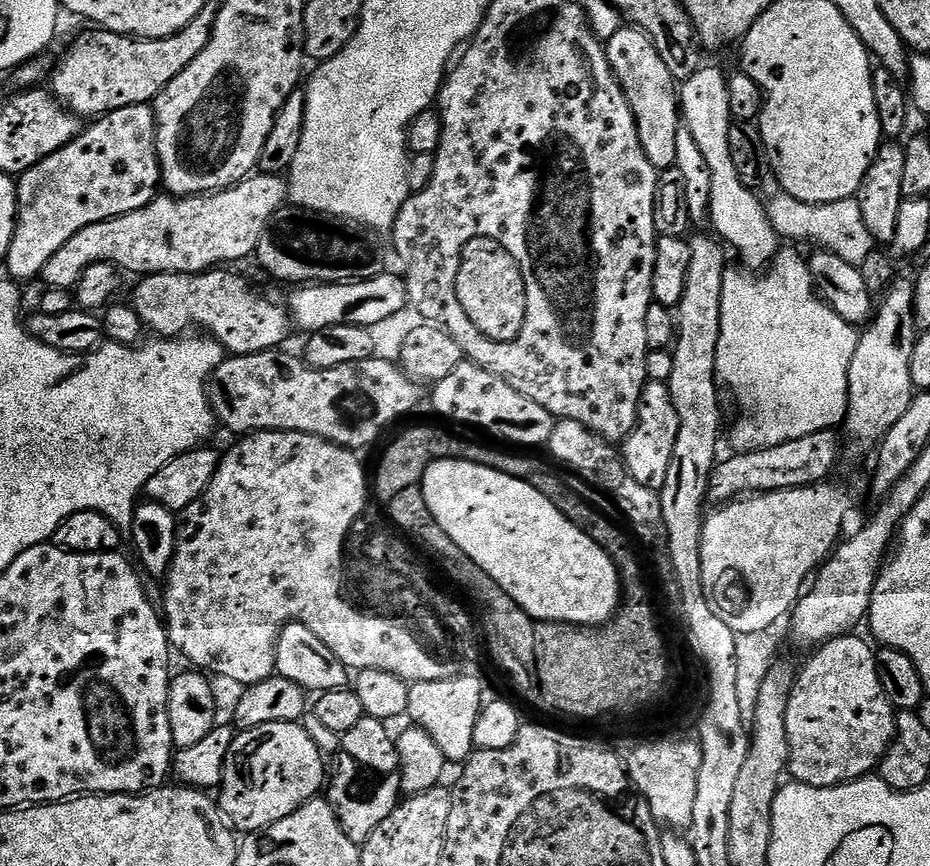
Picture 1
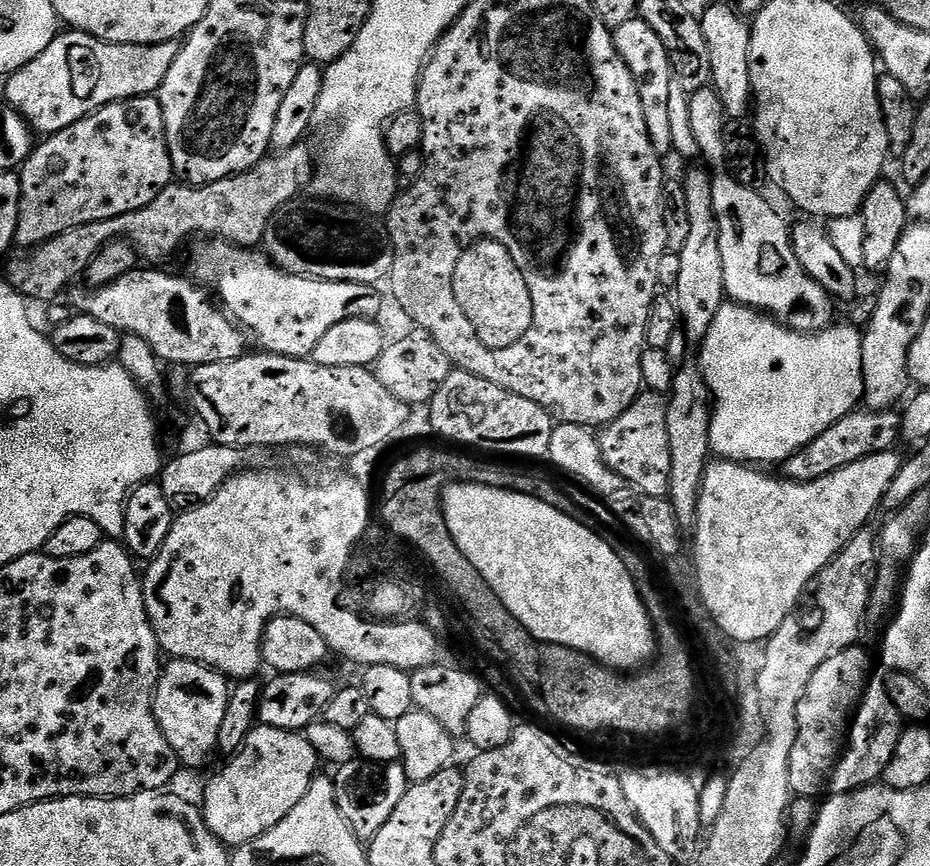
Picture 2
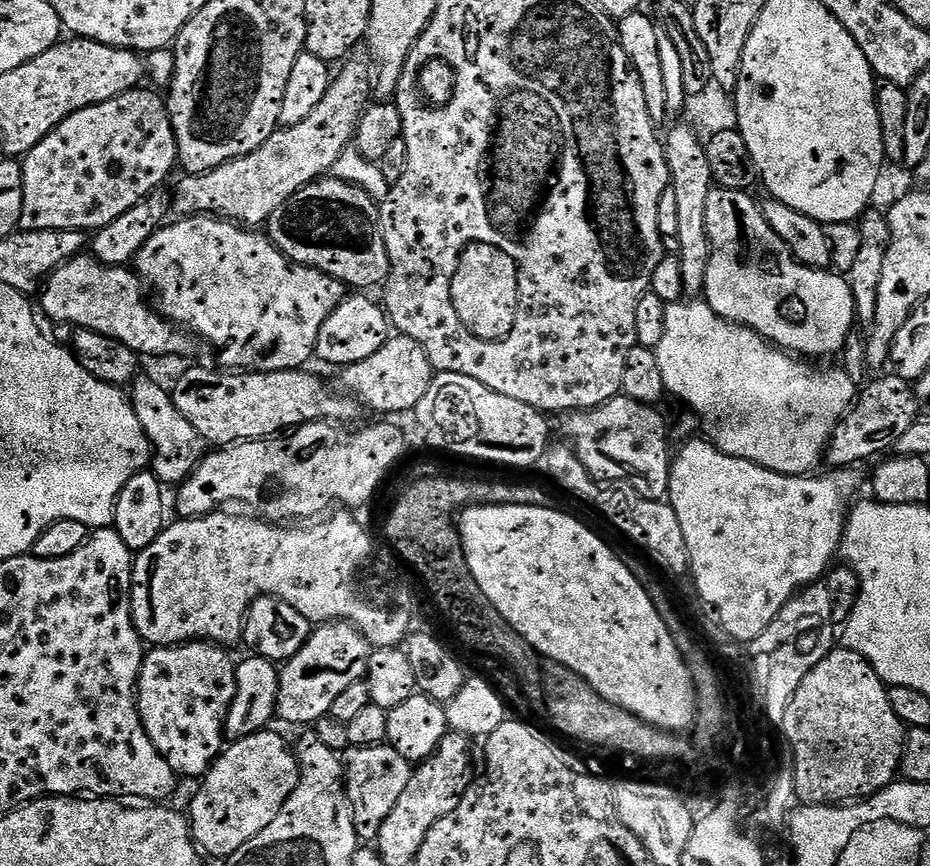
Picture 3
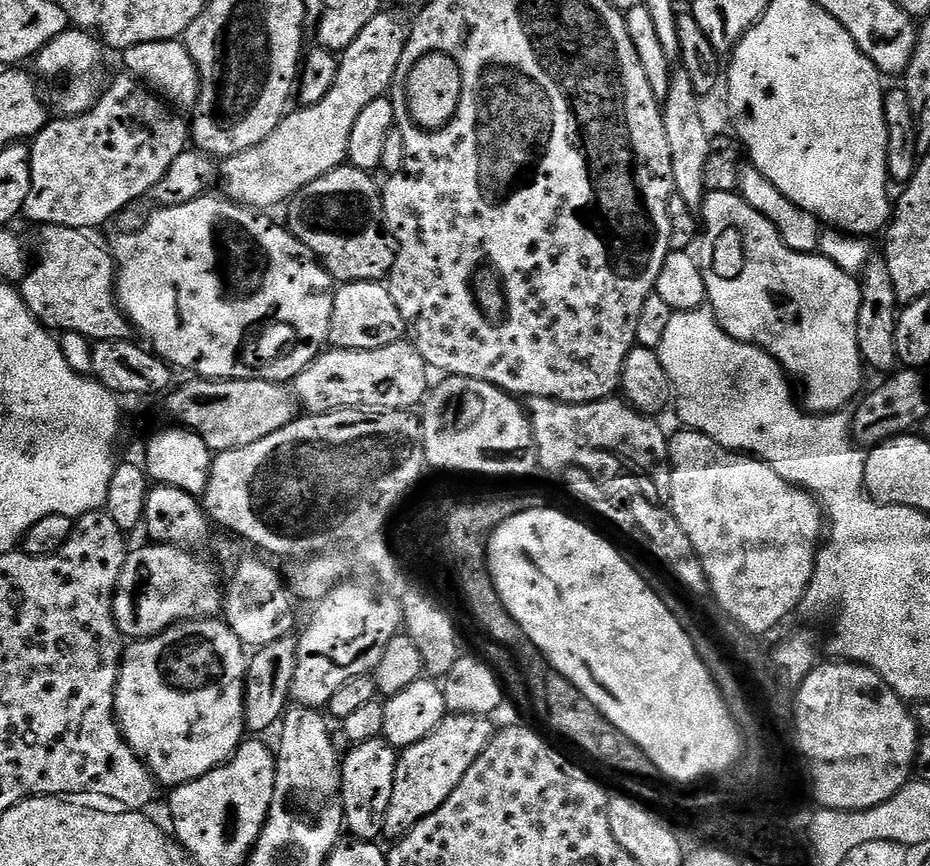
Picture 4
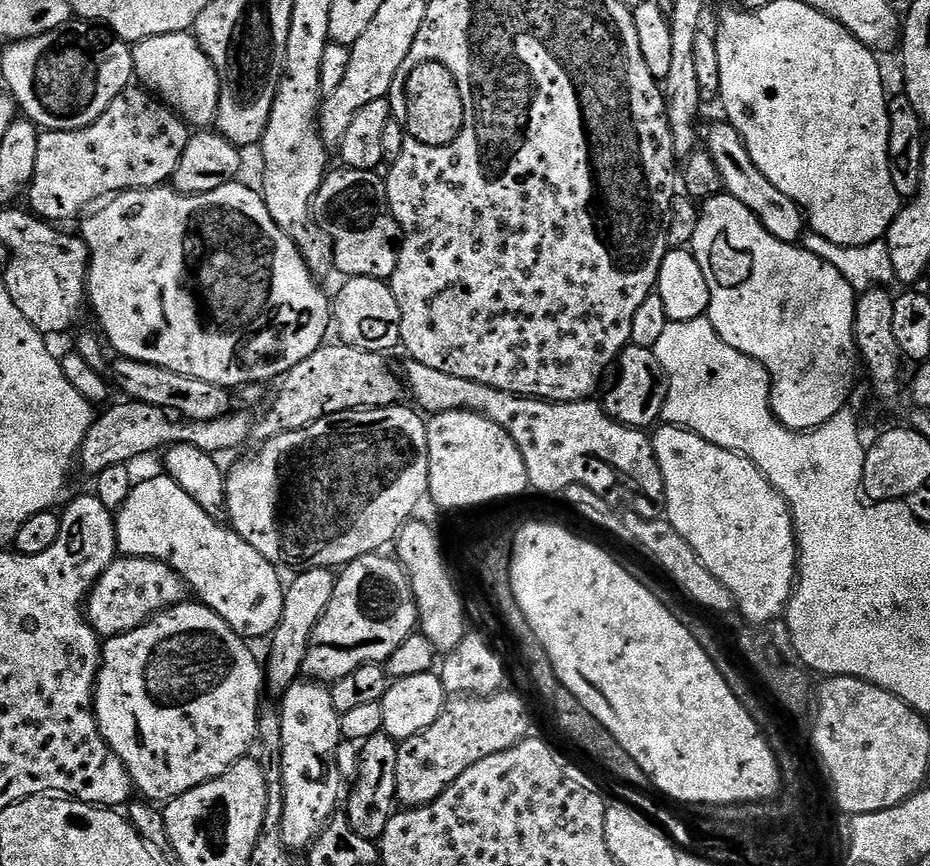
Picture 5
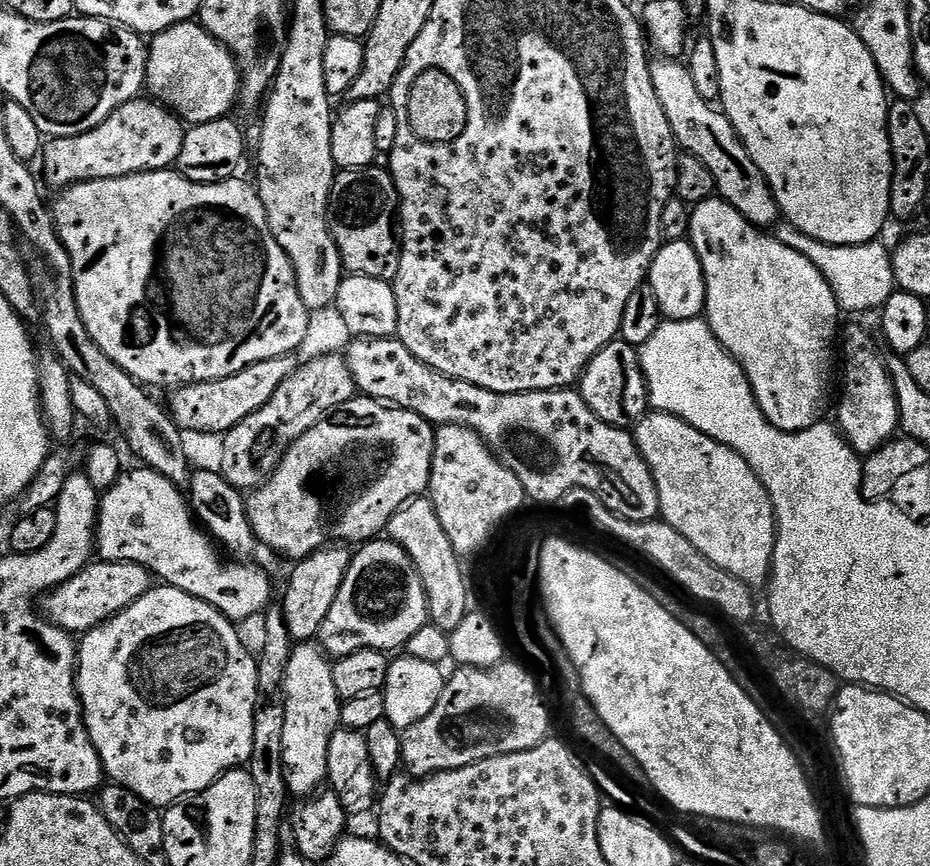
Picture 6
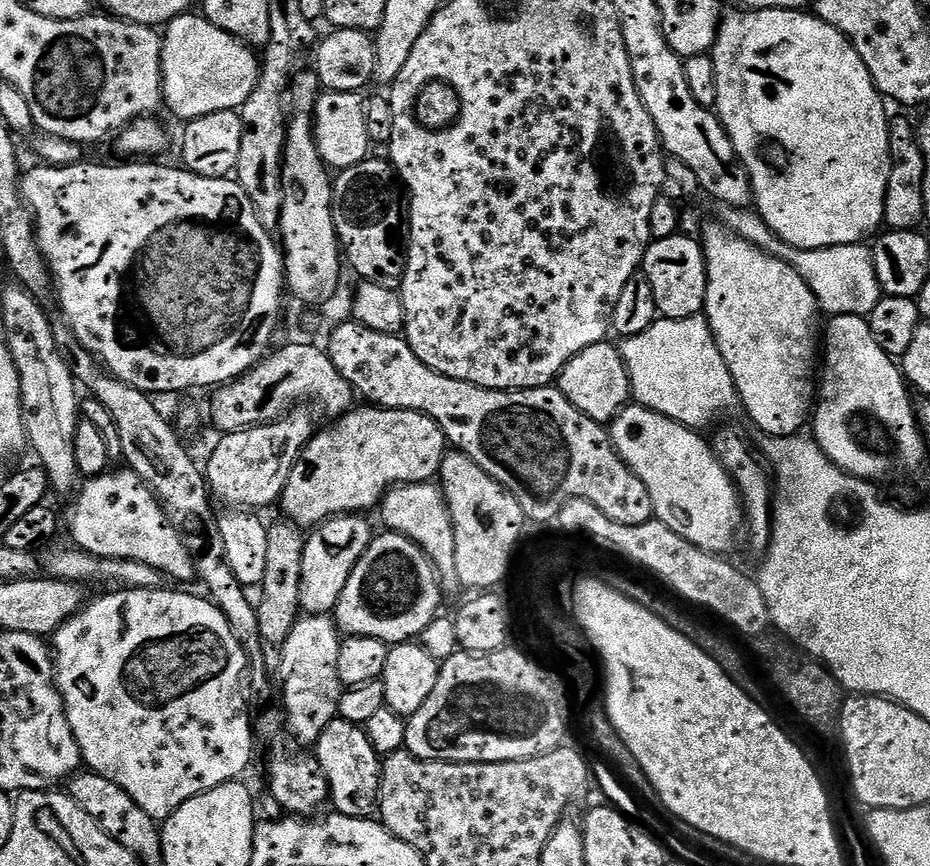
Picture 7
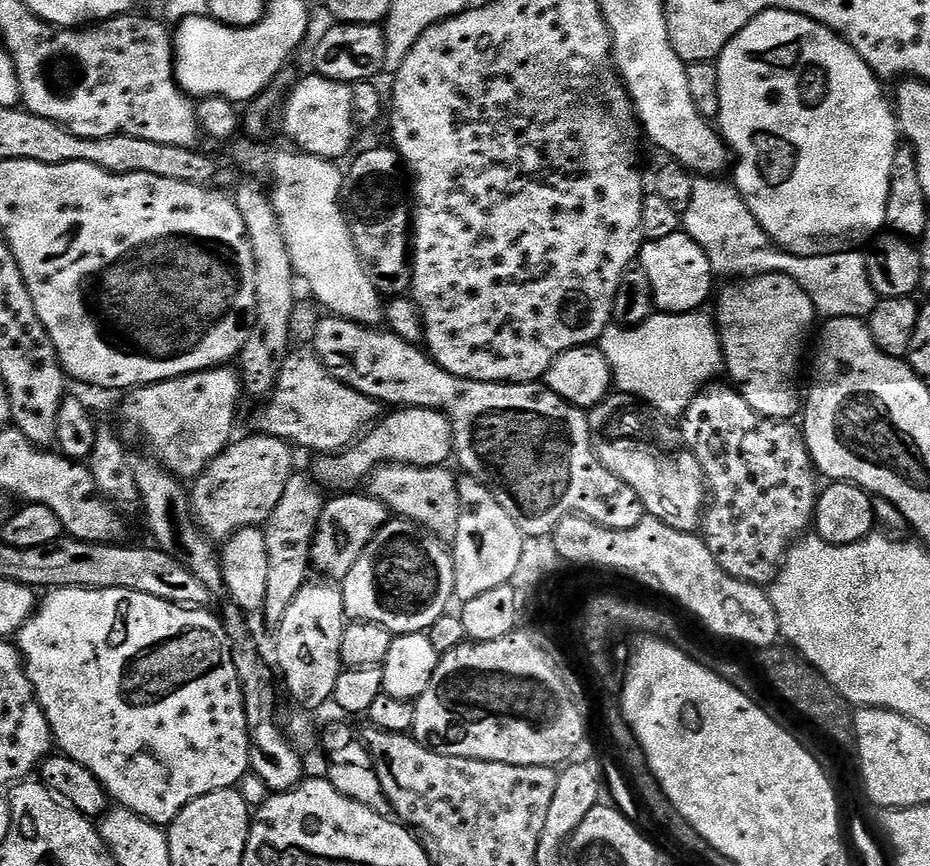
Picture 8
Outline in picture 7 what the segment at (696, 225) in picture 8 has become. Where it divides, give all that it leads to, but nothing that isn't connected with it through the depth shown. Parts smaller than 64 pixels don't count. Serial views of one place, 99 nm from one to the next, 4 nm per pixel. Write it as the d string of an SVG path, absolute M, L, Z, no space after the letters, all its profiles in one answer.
M728 208L725 211L723 223L733 232L740 235L746 242L761 248L763 252L769 252L774 258L794 266L798 274L810 286L816 301L820 304L821 313L829 317L834 316L862 316L867 318L878 306L881 298L878 274L874 270L874 258L872 249L867 243L843 244L842 246L830 246L818 250L802 250L782 242L770 226L755 211L748 208Z

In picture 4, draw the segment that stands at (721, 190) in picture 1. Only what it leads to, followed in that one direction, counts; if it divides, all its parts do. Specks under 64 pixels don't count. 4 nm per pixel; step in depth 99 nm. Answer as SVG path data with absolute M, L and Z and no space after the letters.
M708 192L705 195L699 248L698 260L708 291L707 303L720 327L735 340L755 344L771 354L787 375L804 387L802 404L809 413L839 412L861 395L866 365L858 350L860 282L853 273L842 270L819 254L790 250L776 227L736 192Z

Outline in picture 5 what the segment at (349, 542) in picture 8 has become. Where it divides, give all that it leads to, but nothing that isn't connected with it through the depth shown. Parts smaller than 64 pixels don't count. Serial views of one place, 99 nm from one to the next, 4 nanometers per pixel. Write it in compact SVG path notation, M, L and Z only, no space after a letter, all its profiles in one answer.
M309 568L301 571L287 585L282 606L280 625L270 637L272 649L266 660L266 692L275 698L282 698L290 690L292 684L301 679L306 662L306 650L310 646L310 638L326 610L330 606L330 598L334 594L336 576L326 568Z

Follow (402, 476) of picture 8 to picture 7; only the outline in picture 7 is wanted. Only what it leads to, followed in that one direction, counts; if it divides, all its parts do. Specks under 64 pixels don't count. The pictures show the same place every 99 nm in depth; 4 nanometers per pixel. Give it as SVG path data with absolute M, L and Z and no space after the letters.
M435 483L398 484L384 495L378 505L380 520L387 531L397 532L410 538L430 558L440 577L440 587L445 593L461 591L458 565L454 559L454 522L450 518L448 503L444 493Z

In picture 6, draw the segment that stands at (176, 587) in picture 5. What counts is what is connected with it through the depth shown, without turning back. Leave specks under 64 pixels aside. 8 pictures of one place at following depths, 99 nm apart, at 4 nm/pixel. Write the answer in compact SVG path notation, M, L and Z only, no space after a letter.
M92 562L74 578L62 582L43 597L43 611L53 624L73 634L83 634L99 628L111 616L126 610L153 587L154 577L140 564L123 562Z

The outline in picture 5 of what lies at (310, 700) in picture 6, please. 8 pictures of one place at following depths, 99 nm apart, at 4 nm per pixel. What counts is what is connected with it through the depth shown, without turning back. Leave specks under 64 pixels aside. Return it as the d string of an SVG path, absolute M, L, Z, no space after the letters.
M304 678L299 682L292 684L290 690L279 701L278 711L282 718L282 762L280 763L280 769L282 770L282 786L284 787L284 809L282 810L282 834L286 838L286 846L289 850L297 850L296 848L307 849L310 844L320 835L320 832L327 826L329 820L337 815L338 808L336 803L341 803L342 792L340 796L340 779L342 779L342 773L336 761L336 751L342 741L340 734L340 713L334 710L334 702L332 701L331 691L323 683L313 682L311 679Z

